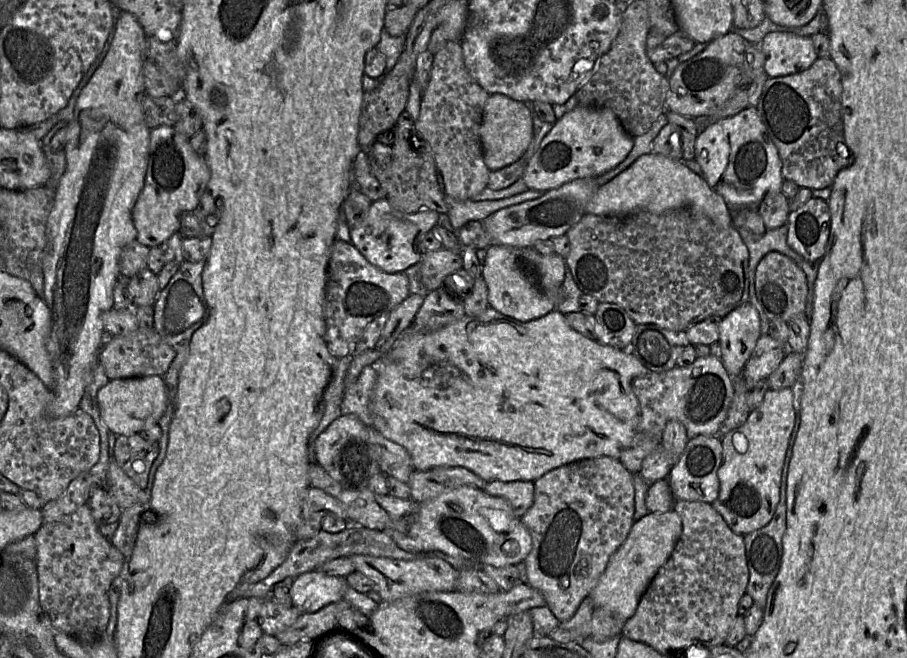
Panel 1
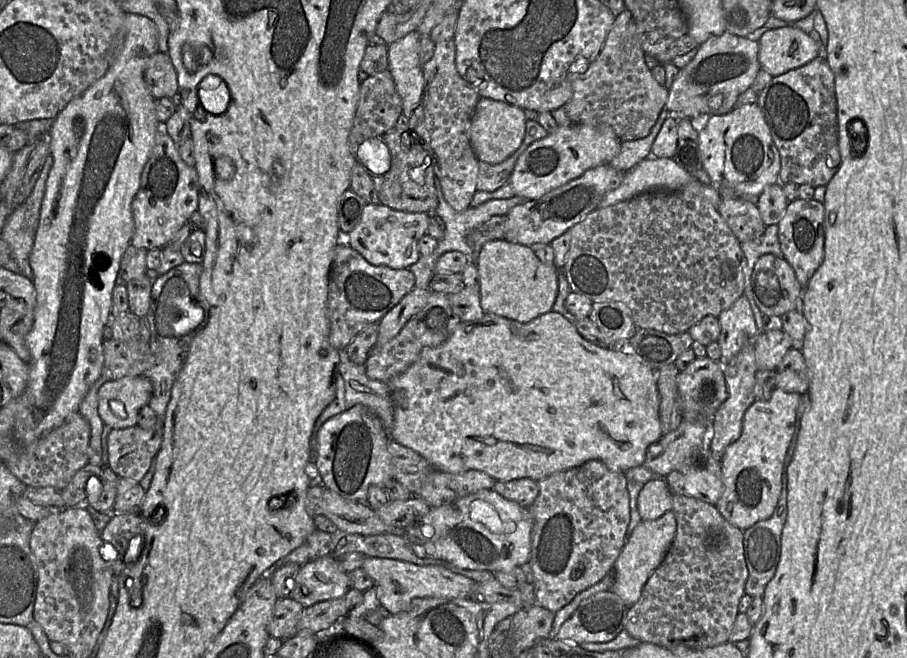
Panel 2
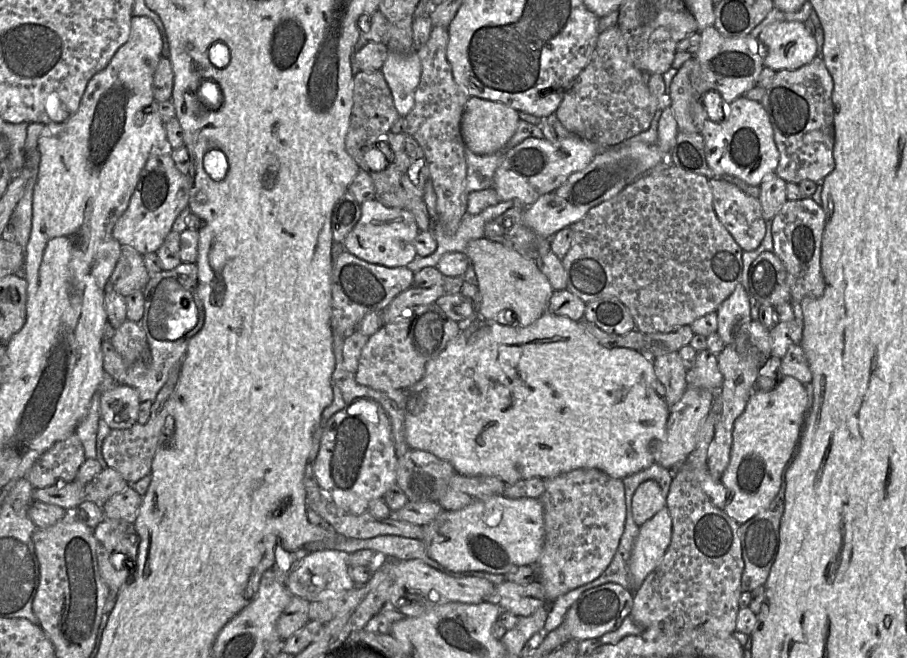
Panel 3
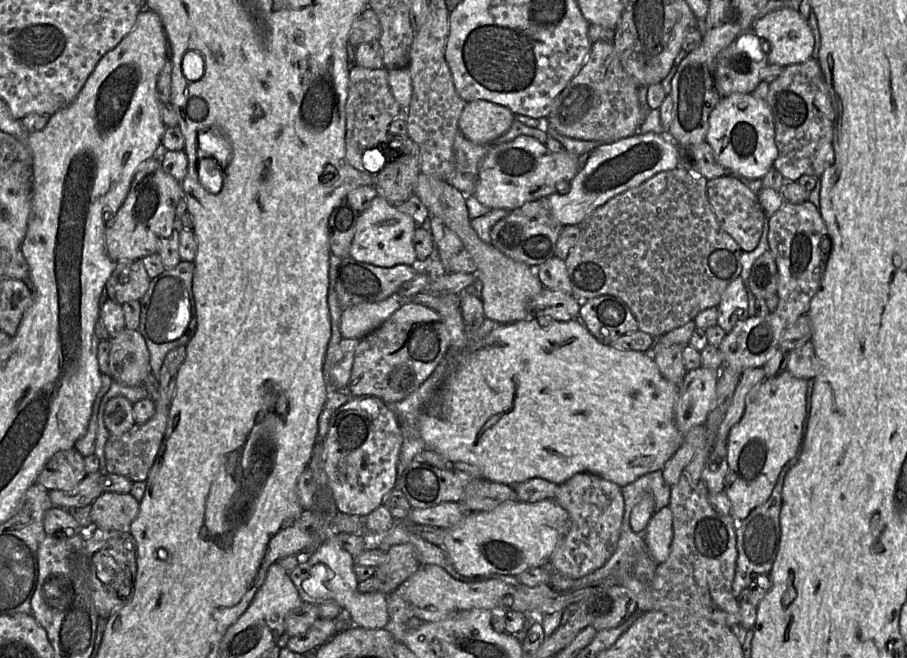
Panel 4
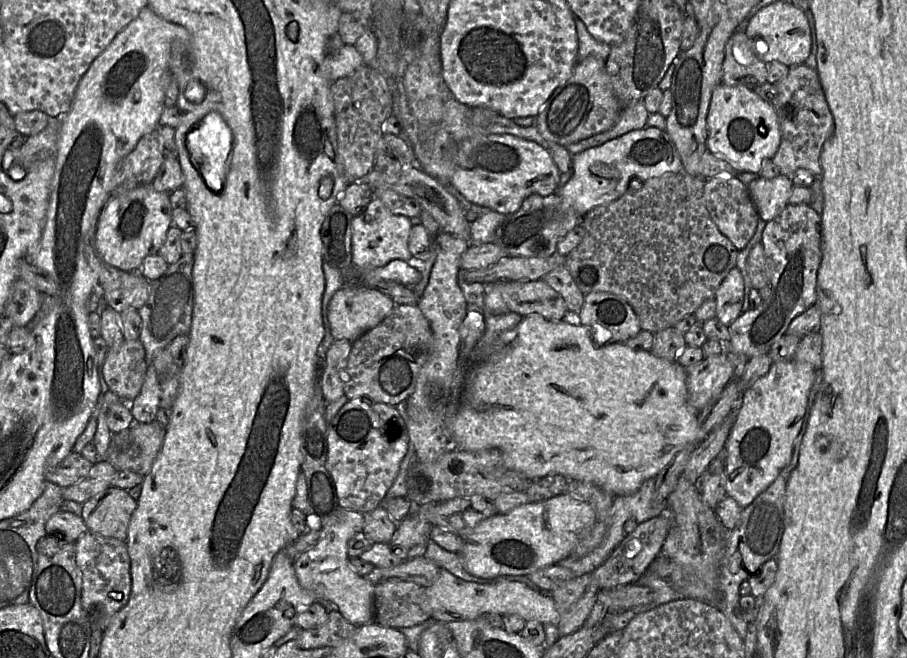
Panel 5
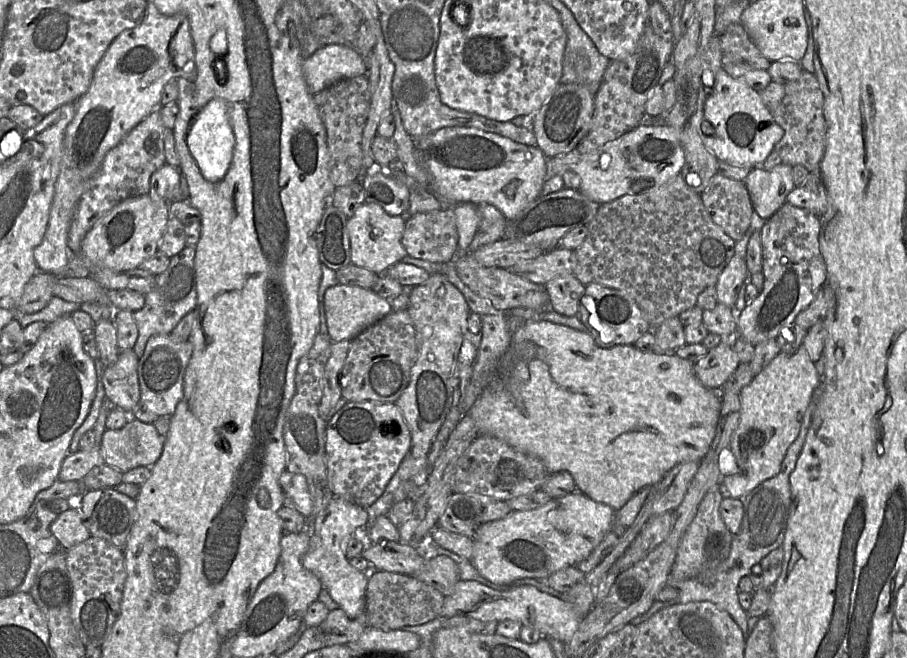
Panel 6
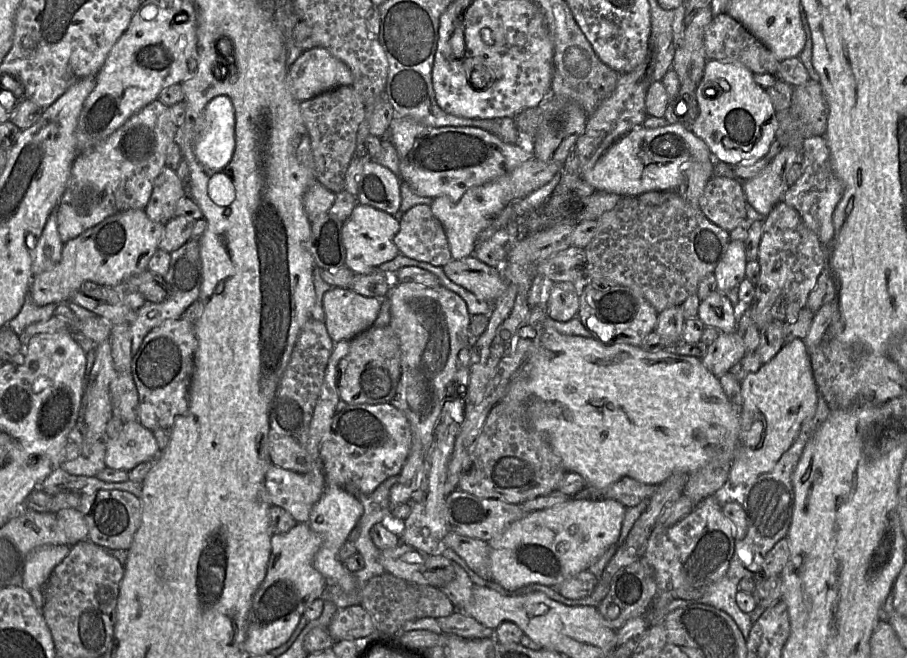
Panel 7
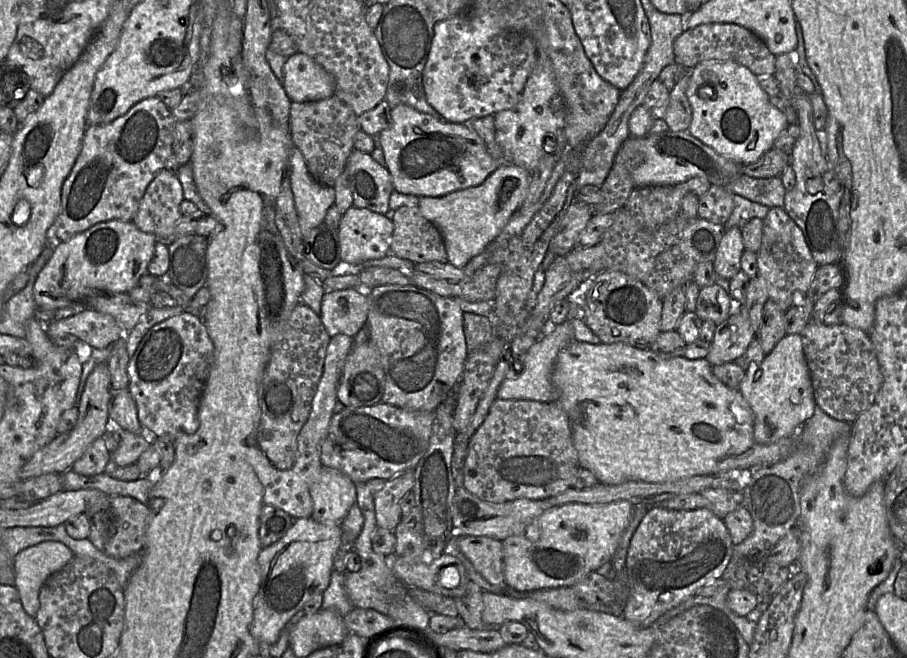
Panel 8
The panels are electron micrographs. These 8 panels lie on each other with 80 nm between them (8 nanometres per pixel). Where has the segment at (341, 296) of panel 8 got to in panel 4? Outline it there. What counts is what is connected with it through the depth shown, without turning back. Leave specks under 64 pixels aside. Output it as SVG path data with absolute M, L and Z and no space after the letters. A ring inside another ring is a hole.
M397 294L375 303L361 303L342 311L340 332L345 339L361 340L379 328L404 302Z

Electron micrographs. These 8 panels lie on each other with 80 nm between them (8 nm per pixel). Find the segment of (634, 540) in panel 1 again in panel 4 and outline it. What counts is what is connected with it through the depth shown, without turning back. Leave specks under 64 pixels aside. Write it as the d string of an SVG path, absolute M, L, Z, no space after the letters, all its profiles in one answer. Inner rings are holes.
M664 507L653 514L643 537L651 558L658 564L665 562L673 540L673 515L669 507Z

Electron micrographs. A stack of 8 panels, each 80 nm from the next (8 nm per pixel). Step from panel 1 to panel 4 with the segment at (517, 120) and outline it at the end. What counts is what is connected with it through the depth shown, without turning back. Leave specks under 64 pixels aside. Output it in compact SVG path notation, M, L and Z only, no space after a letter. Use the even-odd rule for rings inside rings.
M480 99L466 102L458 127L472 143L486 145L506 133L514 120L515 114L509 108Z

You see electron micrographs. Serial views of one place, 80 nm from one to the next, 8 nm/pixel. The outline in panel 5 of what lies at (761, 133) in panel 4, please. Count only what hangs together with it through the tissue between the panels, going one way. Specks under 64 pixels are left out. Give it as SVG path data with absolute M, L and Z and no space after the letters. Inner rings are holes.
M723 82L719 84L712 93L708 114L706 118L707 122L707 148L716 157L726 160L739 172L753 172L759 173L762 167L762 163L766 160L772 159L777 152L778 146L781 141L781 130L778 121L778 117L771 103L768 103L760 98L753 90L748 89L745 86L729 86Z

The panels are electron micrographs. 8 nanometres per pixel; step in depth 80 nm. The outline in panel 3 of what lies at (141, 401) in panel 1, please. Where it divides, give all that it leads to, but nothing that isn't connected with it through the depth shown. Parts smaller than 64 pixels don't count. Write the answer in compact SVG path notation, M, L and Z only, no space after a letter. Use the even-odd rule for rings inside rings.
M115 384L103 393L100 414L109 428L128 429L137 422L140 404L136 389L124 384Z

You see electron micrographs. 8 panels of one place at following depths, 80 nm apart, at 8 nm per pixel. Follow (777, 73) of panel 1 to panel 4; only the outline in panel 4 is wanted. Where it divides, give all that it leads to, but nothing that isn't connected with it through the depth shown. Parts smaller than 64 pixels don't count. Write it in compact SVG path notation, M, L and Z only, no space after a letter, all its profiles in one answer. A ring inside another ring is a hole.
M791 8L774 10L758 20L754 25L752 24L751 29L762 40L761 49L767 54L768 64L786 67L803 63L812 56L815 39L808 22L797 10Z

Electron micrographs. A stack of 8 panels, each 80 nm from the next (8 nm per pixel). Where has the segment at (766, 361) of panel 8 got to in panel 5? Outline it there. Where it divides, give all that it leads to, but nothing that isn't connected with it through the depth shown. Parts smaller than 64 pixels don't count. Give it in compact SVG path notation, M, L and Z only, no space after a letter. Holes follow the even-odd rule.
M795 359L775 362L765 376L744 392L742 406L725 444L726 494L742 509L765 491L790 463L815 376L816 370L807 362Z

